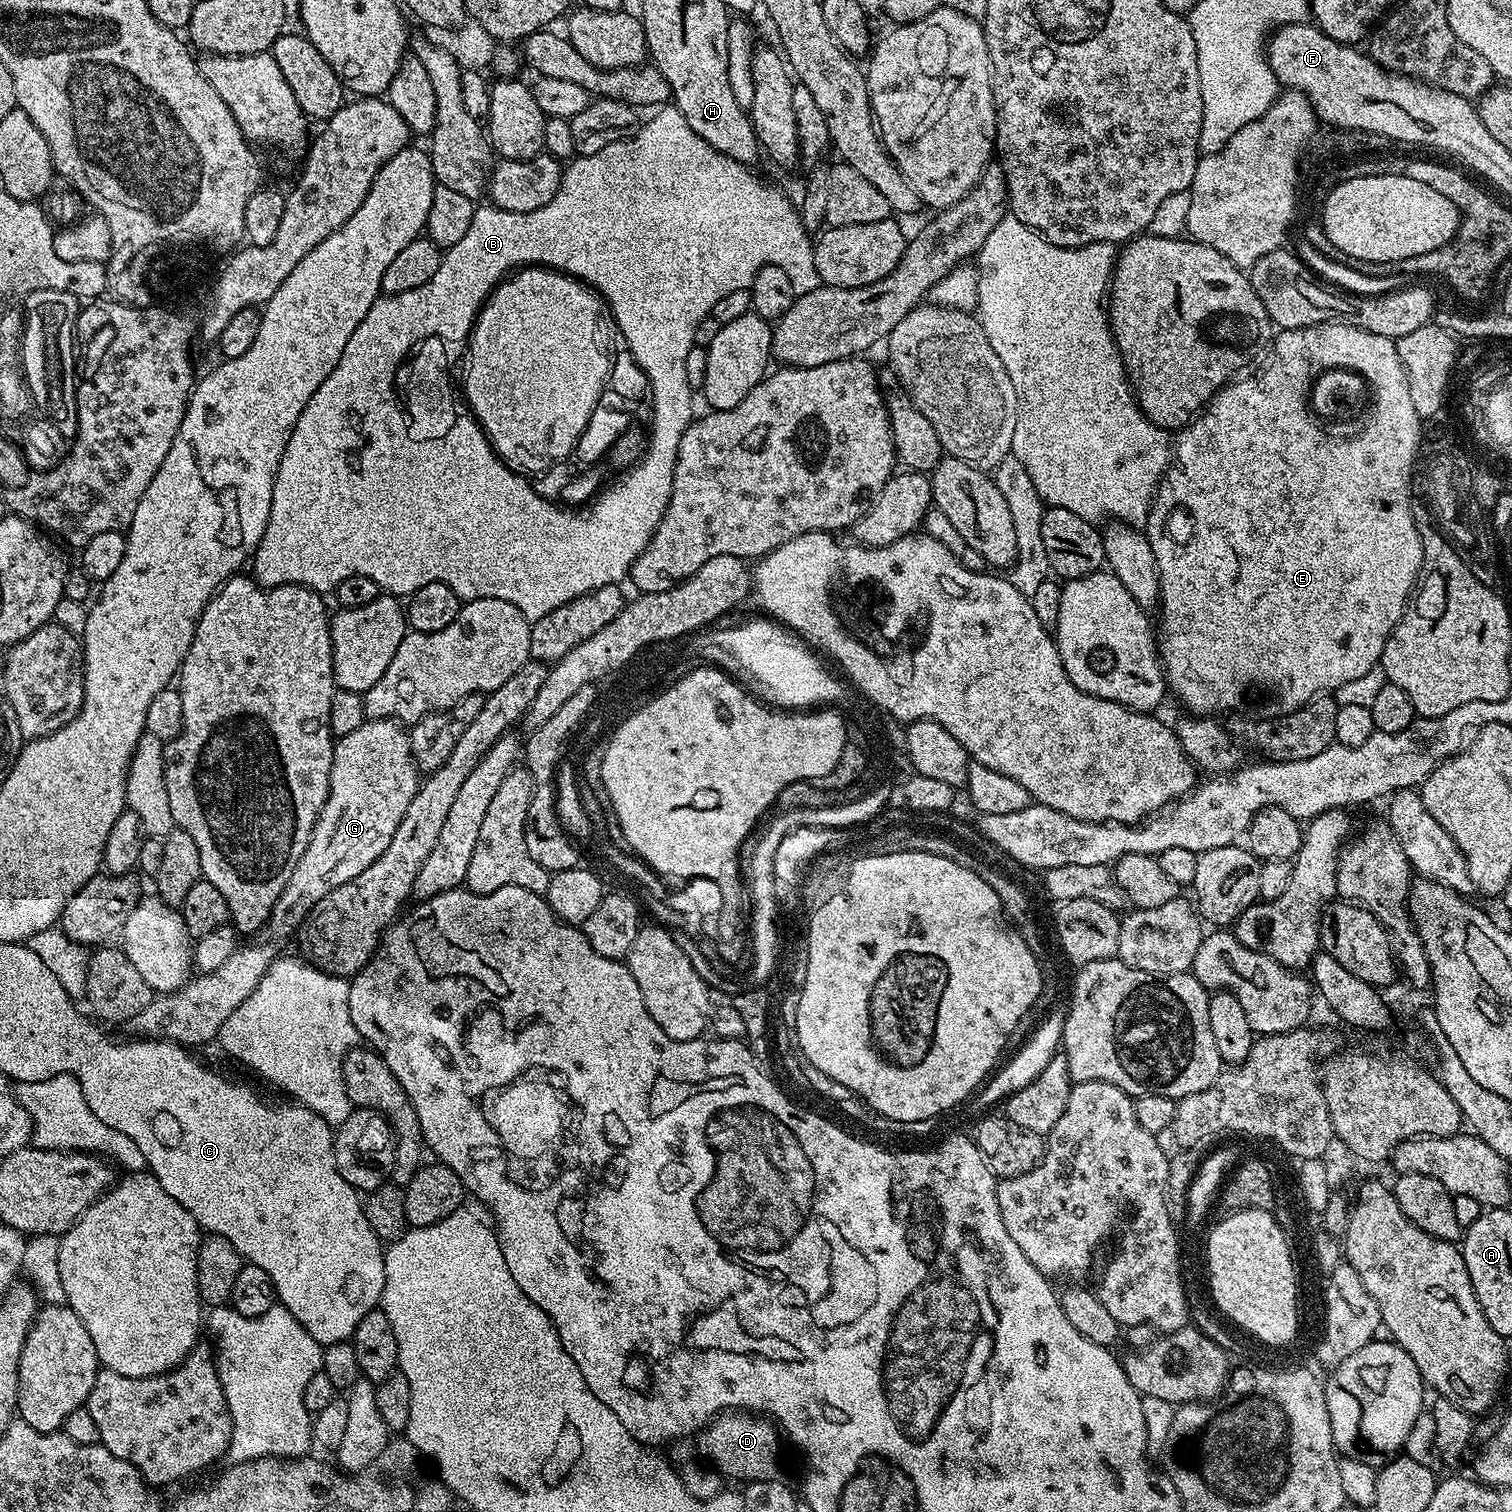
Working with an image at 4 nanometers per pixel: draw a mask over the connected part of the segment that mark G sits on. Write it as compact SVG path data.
M368 718L365 719L362 726L358 726L358 730L353 730L350 734L339 737L335 741L332 749L332 765L330 766L330 790L326 802L322 806L320 816L316 819L314 830L310 834L310 842L306 846L306 854L302 854L302 858L298 858L298 866L294 866L294 874L290 874L290 882L286 882L286 890L282 890L282 894L278 894L278 902L274 902L274 910L270 910L270 918L259 930L251 937L249 944L241 943L234 950L234 954L230 954L230 958L226 958L226 962L222 962L222 966L218 966L218 970L207 974L197 975L188 981L183 988L171 994L160 994L152 999L150 1006L146 1006L146 1010L142 1010L142 1014L134 1014L134 1018L130 1018L126 1022L127 1035L132 1038L143 1038L145 1040L172 1040L176 1044L185 1046L193 1046L192 1044L208 1044L217 1039L222 1030L222 1026L226 1022L226 1018L230 1018L230 1014L234 1014L234 1010L238 1010L238 1006L242 1006L242 1002L246 1002L246 998L250 998L250 994L254 994L254 990L258 986L258 982L262 982L262 978L266 974L266 970L276 960L279 960L284 948L288 944L288 939L295 937L299 933L304 919L310 914L310 910L314 910L314 906L318 902L322 902L322 898L326 898L326 894L330 894L330 890L338 890L338 886L342 886L346 882L350 882L354 878L358 878L358 874L362 874L362 870L366 870L373 862L382 854L382 850L386 850L386 846L390 846L390 838L394 834L394 830L398 830L398 822L402 822L402 814L406 814L406 806L410 806L410 802L414 798L417 788L420 787L422 780L418 775L418 769L412 751L410 750L410 742L408 741L408 732L397 721L391 718Z

